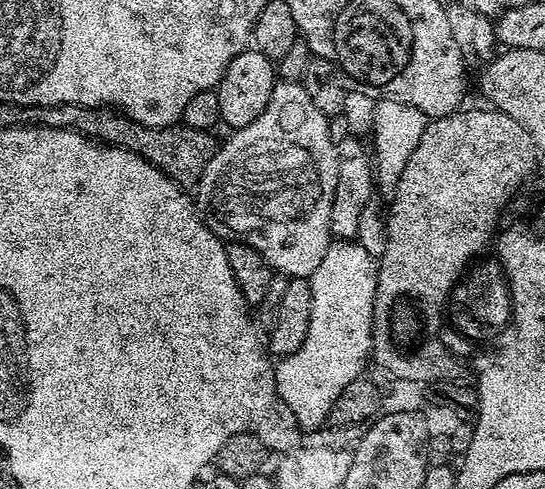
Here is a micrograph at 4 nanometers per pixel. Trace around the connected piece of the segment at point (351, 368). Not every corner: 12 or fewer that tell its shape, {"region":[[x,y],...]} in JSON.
{"region":[[336,240],[309,278],[308,331],[274,368],[320,430],[372,350],[375,257]]}

